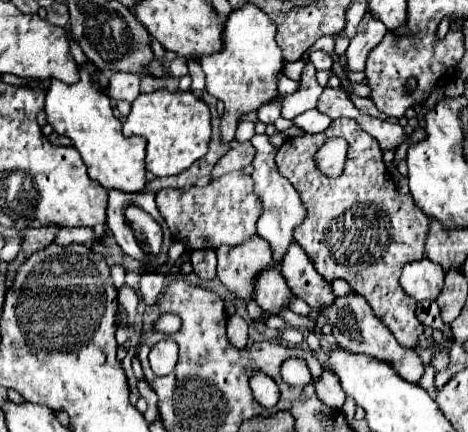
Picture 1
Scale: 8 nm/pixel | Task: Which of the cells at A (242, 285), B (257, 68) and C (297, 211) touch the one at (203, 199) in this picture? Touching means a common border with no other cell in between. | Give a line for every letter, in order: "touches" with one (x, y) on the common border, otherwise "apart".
A: touches (237, 243)
B: apart
C: touches (258, 201)

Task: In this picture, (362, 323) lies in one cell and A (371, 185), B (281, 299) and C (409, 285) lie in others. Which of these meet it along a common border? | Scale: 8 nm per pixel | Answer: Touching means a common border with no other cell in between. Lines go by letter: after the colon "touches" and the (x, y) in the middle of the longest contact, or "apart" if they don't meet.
A: touches (382, 321)
B: apart
C: apart

